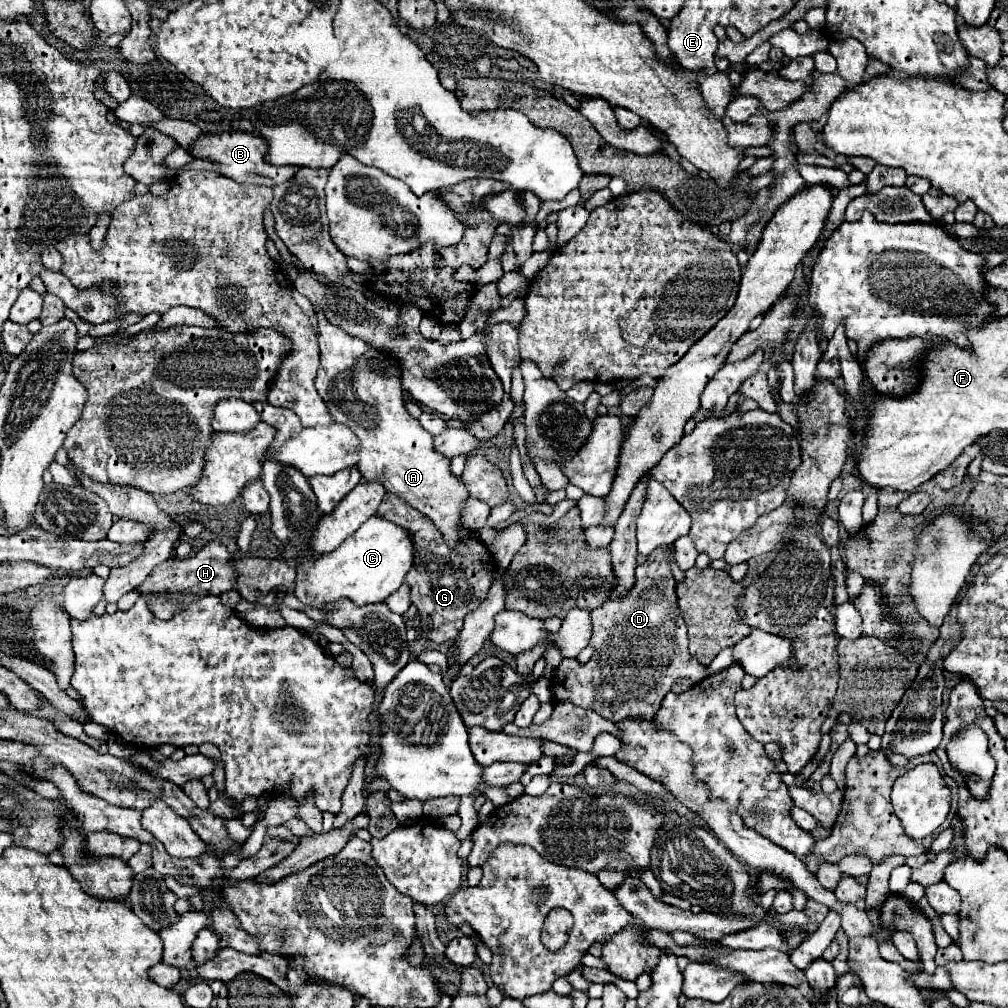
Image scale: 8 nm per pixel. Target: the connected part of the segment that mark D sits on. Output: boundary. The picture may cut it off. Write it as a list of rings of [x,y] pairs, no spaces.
[[[669,546],[671,554],[665,554],[663,548],[655,548],[643,564],[637,566],[637,584],[623,600],[607,600],[603,606],[591,612],[593,620],[593,636],[591,646],[595,646],[595,654],[587,664],[579,664],[577,660],[563,660],[551,678],[553,698],[569,700],[581,708],[591,708],[599,716],[609,722],[621,722],[625,718],[651,718],[657,714],[663,696],[671,690],[677,678],[691,678],[699,682],[707,676],[707,668],[701,666],[687,648],[687,628],[679,612],[675,578],[671,574],[669,562],[673,560],[673,546]]]

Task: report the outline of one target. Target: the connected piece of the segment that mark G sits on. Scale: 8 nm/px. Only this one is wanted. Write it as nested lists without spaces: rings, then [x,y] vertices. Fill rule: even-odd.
[[[385,492],[383,502],[379,504],[377,516],[383,516],[387,520],[393,520],[393,524],[401,524],[411,532],[415,540],[415,566],[411,572],[407,572],[407,586],[411,588],[411,604],[419,612],[421,628],[427,628],[427,622],[433,620],[433,628],[429,628],[427,638],[435,644],[451,642],[463,628],[463,618],[467,612],[473,612],[487,596],[491,588],[491,574],[493,564],[483,560],[483,556],[489,556],[487,548],[481,544],[475,532],[459,528],[459,536],[463,536],[461,548],[449,548],[447,542],[441,538],[439,530],[425,520],[415,508],[409,508],[407,502],[399,500],[399,496]]]

